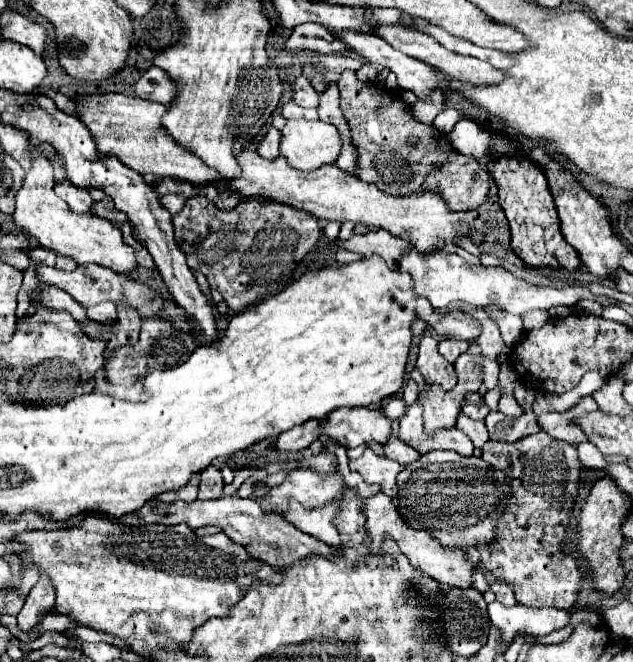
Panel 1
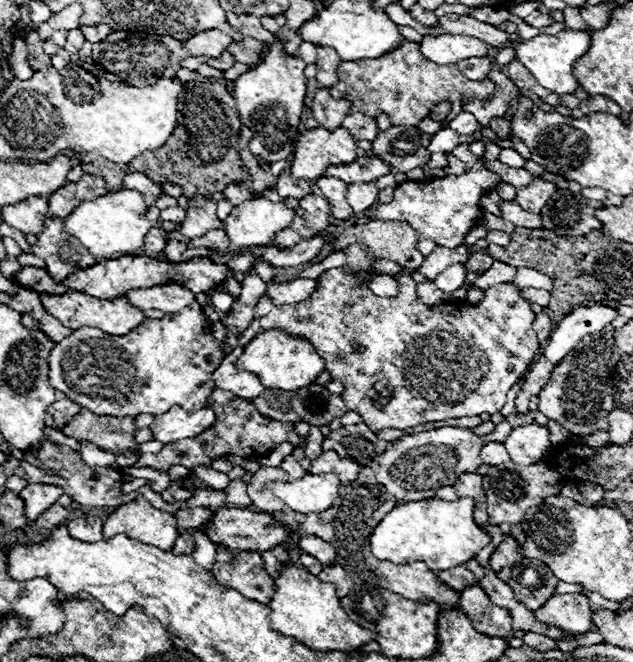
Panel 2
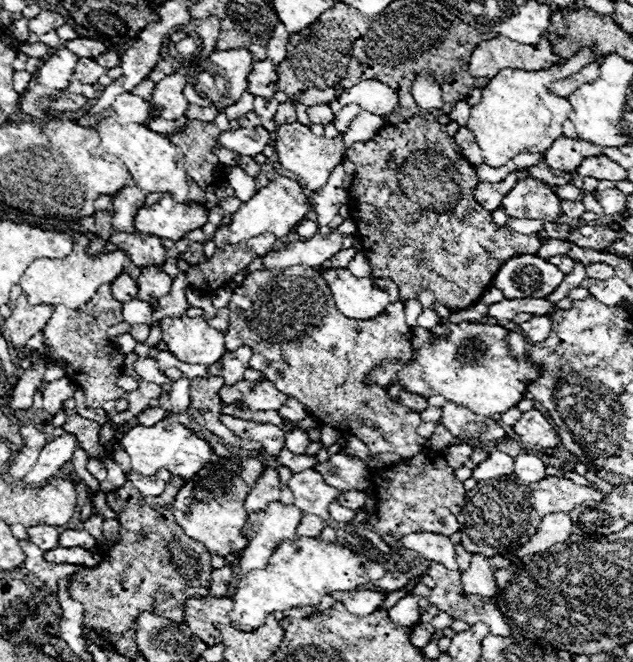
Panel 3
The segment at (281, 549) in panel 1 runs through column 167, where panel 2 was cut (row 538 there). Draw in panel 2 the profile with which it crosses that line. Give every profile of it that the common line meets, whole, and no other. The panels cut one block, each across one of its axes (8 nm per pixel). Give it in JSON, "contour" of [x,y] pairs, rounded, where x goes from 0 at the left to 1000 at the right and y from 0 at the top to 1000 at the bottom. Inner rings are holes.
{"contour":[[[796,810],[793,822],[777,834],[774,840],[774,858],[780,864],[793,861],[793,858],[809,858],[812,852],[818,852],[825,846],[821,837],[821,822],[815,819],[815,813],[809,810]]]}

